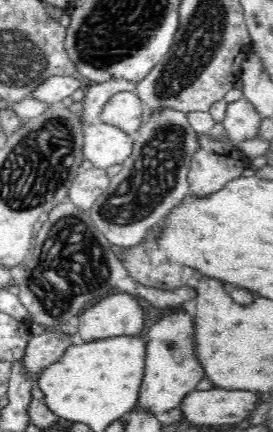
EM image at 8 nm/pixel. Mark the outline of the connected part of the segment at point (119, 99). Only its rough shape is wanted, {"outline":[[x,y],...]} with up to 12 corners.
{"outline":[[135,90],[113,93],[99,118],[135,136],[143,123]]}

